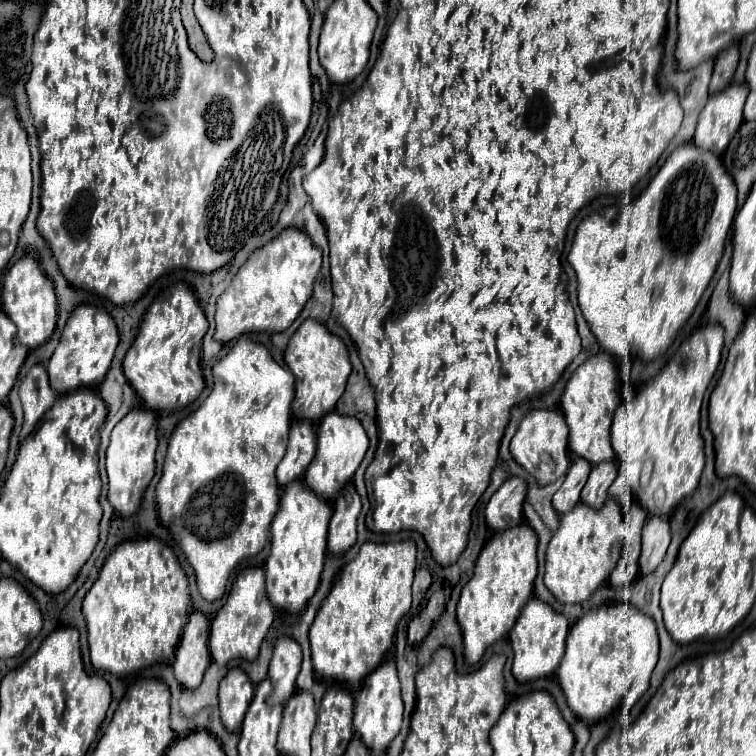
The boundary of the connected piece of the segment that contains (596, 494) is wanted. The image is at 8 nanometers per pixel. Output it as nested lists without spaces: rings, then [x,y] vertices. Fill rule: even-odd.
[[[604,461],[592,467],[588,483],[582,489],[582,503],[590,507],[600,507],[608,499],[608,489],[618,477],[618,467],[612,461]]]

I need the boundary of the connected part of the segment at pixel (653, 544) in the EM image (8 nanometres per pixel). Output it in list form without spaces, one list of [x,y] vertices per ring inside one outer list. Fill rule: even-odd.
[[[650,517],[642,529],[642,555],[640,555],[640,575],[652,573],[656,565],[664,559],[670,543],[670,523],[664,517]]]

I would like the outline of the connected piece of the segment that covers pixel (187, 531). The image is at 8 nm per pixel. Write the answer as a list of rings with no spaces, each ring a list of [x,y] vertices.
[[[246,337],[238,339],[238,343],[212,367],[212,377],[214,377],[214,389],[212,393],[206,397],[206,401],[192,413],[188,415],[184,421],[180,421],[168,441],[168,453],[166,453],[166,459],[164,459],[164,469],[162,469],[162,479],[156,487],[156,501],[158,501],[158,515],[162,519],[164,525],[168,525],[168,529],[172,531],[176,543],[180,545],[180,549],[184,551],[186,559],[190,561],[190,565],[194,567],[196,571],[196,581],[198,581],[198,589],[200,589],[200,595],[206,599],[206,601],[216,601],[216,599],[222,599],[224,591],[226,591],[226,583],[228,583],[228,577],[230,573],[234,571],[234,567],[244,561],[246,557],[254,557],[258,551],[262,551],[262,547],[266,545],[266,539],[270,537],[270,525],[272,525],[272,519],[276,515],[276,509],[278,509],[278,481],[276,481],[276,467],[278,467],[278,461],[284,457],[284,449],[286,449],[286,443],[288,443],[288,427],[290,427],[290,419],[292,419],[292,411],[290,411],[290,405],[292,405],[292,399],[294,399],[294,377],[290,371],[282,369],[270,355],[270,351],[260,345],[260,343],[254,343]]]

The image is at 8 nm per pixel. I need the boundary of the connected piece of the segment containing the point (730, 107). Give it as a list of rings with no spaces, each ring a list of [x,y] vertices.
[[[730,83],[720,93],[712,95],[706,107],[700,111],[694,143],[700,149],[722,155],[728,147],[728,141],[736,135],[736,129],[742,125],[742,107],[748,97],[746,83]]]

